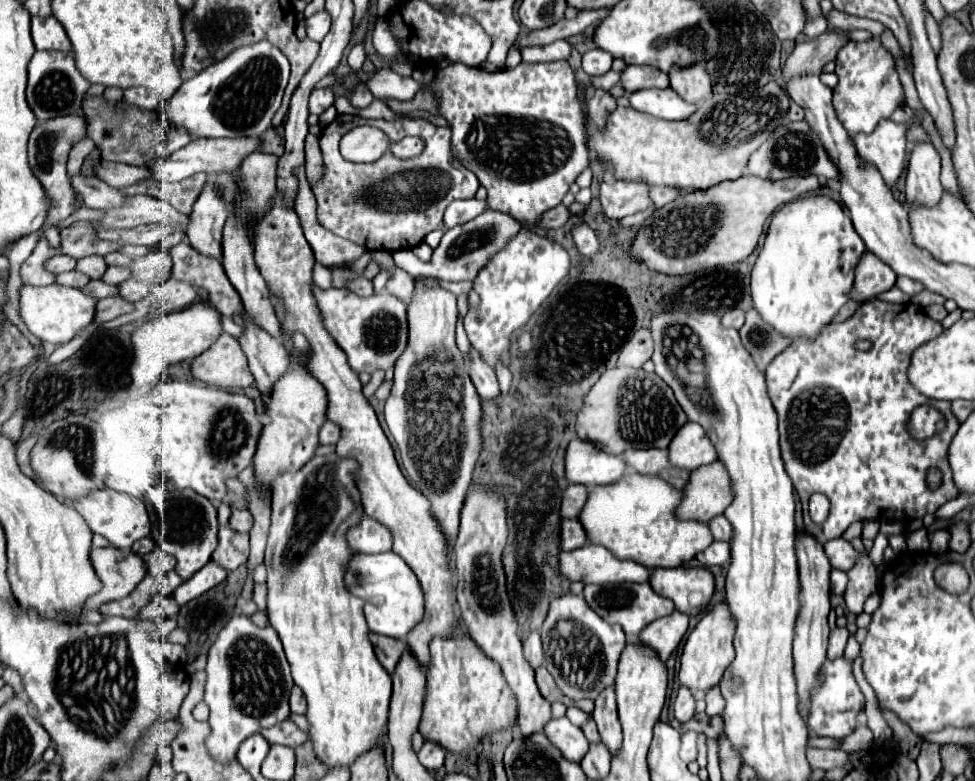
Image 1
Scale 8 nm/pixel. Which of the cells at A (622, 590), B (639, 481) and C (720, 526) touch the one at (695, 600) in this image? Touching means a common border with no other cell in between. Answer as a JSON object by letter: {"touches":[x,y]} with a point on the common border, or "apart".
{"A":{"touches":[662,595]},"B":{"touches":[672,567]},"C":"apart"}

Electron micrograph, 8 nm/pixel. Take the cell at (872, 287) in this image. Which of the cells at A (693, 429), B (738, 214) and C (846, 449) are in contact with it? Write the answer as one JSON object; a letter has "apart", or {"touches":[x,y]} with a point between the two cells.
{"A":"apart","B":"apart","C":{"touches":[868,299]}}

